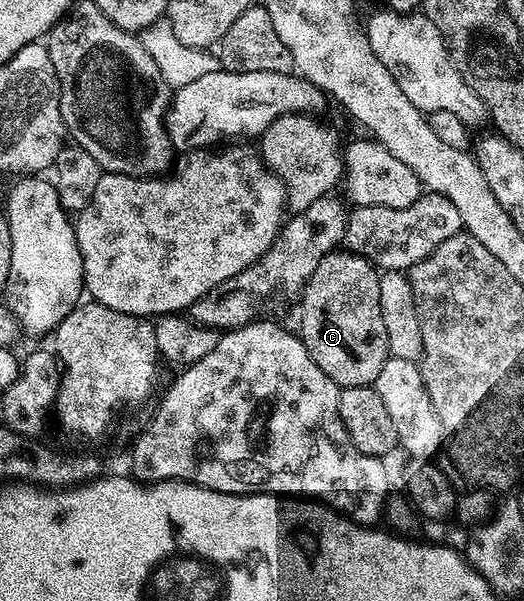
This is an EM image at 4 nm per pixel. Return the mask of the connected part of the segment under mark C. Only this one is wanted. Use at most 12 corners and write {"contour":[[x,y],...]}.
{"contour":[[348,249],[315,265],[299,334],[338,387],[391,358],[379,271]]}

